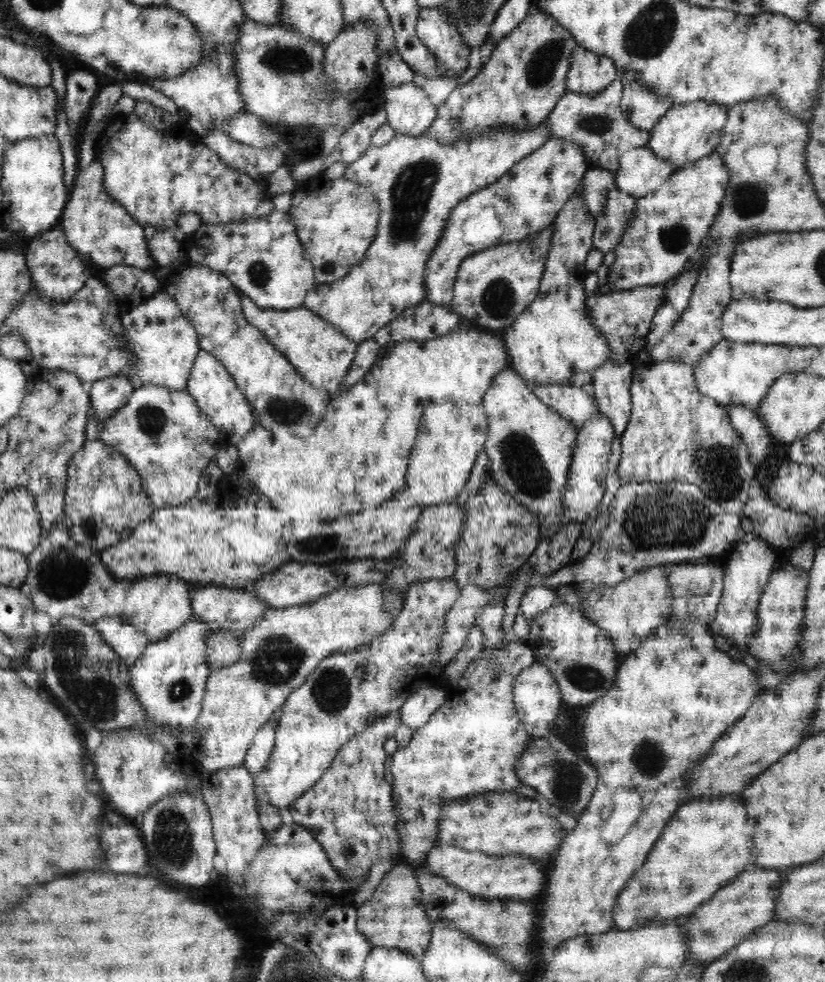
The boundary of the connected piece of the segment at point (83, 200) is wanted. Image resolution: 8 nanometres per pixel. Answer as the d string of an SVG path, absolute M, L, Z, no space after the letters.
M94 160L85 171L77 174L70 188L68 202L59 220L70 247L76 249L86 261L105 269L124 265L153 271L158 266L148 250L147 230L140 227L118 201L112 201L108 197L108 193L104 191L102 174L104 169L100 161Z

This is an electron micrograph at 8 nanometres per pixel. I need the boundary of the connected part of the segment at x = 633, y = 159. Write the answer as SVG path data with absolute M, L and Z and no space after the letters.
M649 146L632 148L620 157L615 184L620 191L638 200L656 192L678 168L656 155Z

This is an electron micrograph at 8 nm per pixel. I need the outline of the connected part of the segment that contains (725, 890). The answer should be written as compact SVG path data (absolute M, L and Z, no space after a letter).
M775 868L744 870L729 880L710 900L701 904L685 924L685 928L689 928L689 948L693 962L706 966L713 963L740 944L748 934L774 920L779 888L786 873Z

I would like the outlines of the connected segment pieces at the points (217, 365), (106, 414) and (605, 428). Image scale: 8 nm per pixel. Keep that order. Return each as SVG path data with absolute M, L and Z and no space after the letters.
M201 350L198 353L186 389L194 397L203 413L208 416L210 422L218 429L223 445L237 447L250 434L250 429L257 425L257 418L246 395L240 390L227 369L208 350Z
M106 377L87 387L90 408L98 428L126 406L130 395L135 391L133 384L126 377Z
M603 414L590 416L579 428L577 444L571 456L569 477L563 490L565 516L571 520L569 524L586 520L603 499L607 489L611 448L616 436L613 424Z

